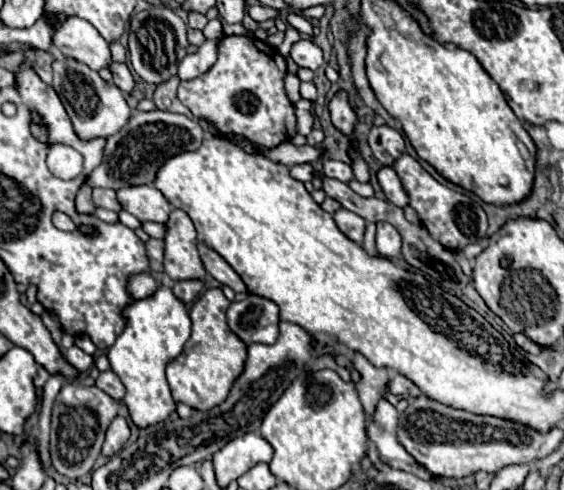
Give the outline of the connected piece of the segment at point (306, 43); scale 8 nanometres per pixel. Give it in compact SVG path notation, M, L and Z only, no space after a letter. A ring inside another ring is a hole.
M299 40L293 44L291 50L293 60L301 66L301 68L309 68L309 70L317 70L323 64L323 52L319 46L315 46L311 40Z

